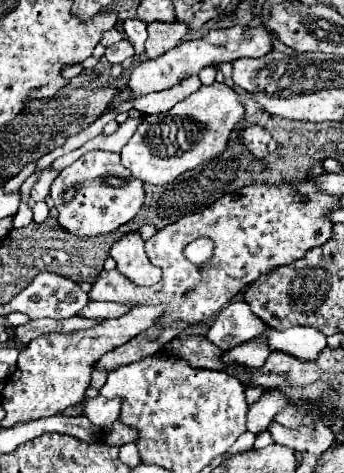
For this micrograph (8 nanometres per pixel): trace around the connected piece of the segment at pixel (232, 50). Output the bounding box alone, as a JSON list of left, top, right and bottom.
[128,26,274,98]

